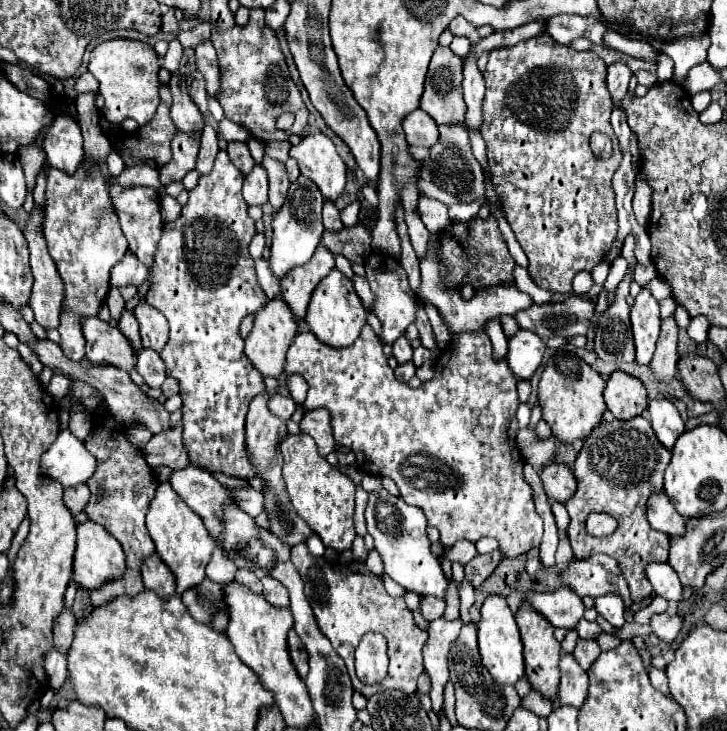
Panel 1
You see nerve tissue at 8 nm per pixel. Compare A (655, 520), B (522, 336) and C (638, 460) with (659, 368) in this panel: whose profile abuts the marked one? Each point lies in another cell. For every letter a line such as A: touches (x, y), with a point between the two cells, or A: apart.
A: apart
B: apart
C: apart

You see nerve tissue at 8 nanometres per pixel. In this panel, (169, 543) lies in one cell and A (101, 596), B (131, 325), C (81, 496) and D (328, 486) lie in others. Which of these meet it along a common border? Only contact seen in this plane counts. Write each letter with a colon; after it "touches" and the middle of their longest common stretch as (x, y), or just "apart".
A: touches (145, 519)
B: apart
C: apart
D: apart

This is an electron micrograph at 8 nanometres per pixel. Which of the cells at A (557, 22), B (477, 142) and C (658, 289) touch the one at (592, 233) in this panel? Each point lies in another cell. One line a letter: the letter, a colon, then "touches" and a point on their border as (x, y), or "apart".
A: touches (554, 40)
B: touches (485, 148)
C: apart

